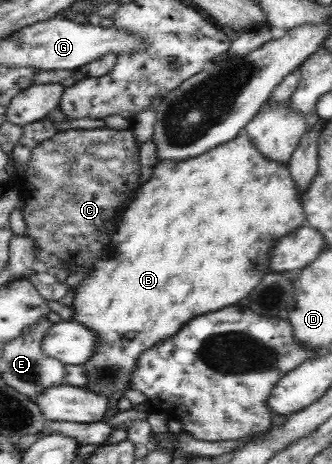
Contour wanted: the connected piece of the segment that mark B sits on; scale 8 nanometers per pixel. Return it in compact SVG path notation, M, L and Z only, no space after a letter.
M248 135L236 136L228 143L218 144L218 147L211 148L210 151L203 152L203 155L191 157L191 159L160 161L154 167L153 175L140 187L134 201L130 207L126 208L126 213L122 215L122 222L118 225L116 233L112 235L109 253L102 254L101 258L93 263L93 270L85 278L82 278L82 281L79 281L76 293L74 293L71 320L93 331L97 339L97 346L90 359L83 363L86 375L89 377L89 382L83 388L107 397L108 403L115 405L123 397L124 389L130 388L130 373L134 369L135 360L138 359L142 351L146 351L150 347L154 349L156 343L176 335L182 329L183 324L194 319L195 316L239 304L240 299L249 295L262 281L266 273L276 273L270 269L269 255L272 254L277 240L286 237L306 223L302 196L302 193L298 192L298 184L290 178L289 164L282 164L280 161L270 160L269 157L262 156Z

